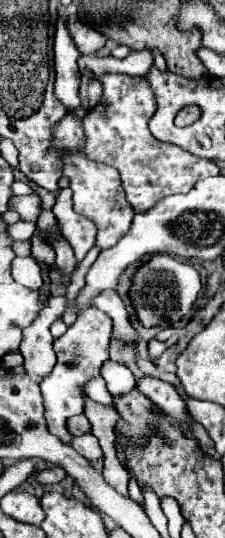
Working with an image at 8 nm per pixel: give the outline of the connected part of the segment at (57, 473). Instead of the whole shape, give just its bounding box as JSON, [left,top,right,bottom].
[37,467,65,483]

